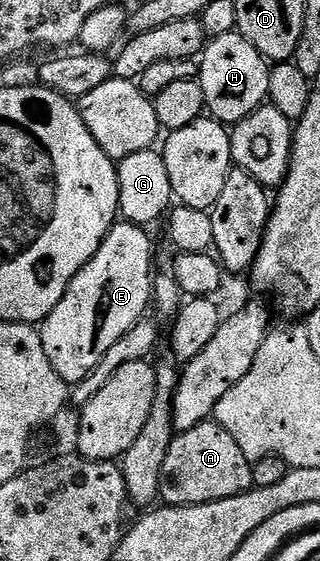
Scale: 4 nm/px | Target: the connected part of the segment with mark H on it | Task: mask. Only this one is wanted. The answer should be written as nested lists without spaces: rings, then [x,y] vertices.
[[[234,31],[212,38],[199,58],[199,80],[208,116],[226,127],[237,125],[251,115],[269,96],[270,62],[247,39]]]

